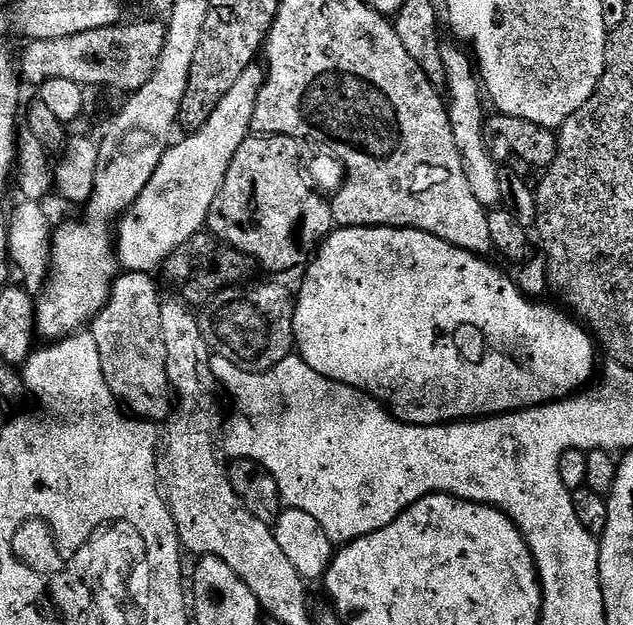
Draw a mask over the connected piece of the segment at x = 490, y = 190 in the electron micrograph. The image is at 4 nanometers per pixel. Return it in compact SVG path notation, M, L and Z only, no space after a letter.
M442 45L443 68L445 69L445 86L447 93L447 105L449 107L449 119L451 120L451 133L455 135L455 148L459 148L459 156L463 160L463 172L467 176L467 184L471 184L471 192L479 204L487 208L501 206L499 196L499 163L491 156L488 144L485 143L485 119L486 99L483 97L483 83L479 77L479 71L474 55L468 49L460 45Z

